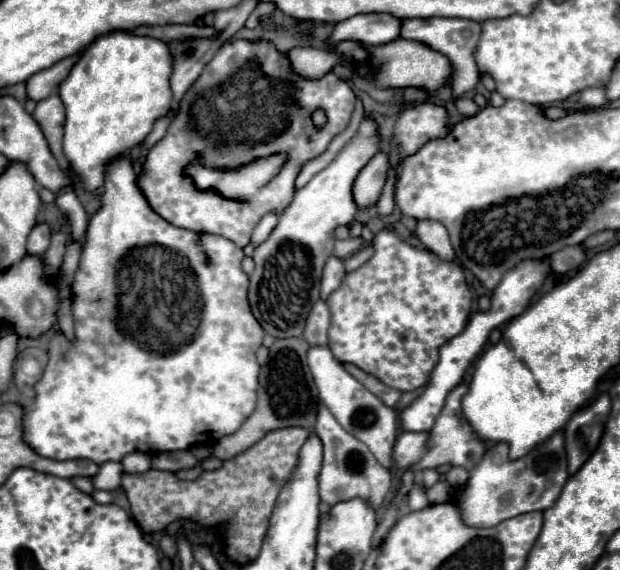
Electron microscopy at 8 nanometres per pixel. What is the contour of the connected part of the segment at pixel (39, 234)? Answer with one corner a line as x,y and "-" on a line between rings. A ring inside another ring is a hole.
36,223
28,237
28,253
32,255
44,255
50,245
50,225
48,223

